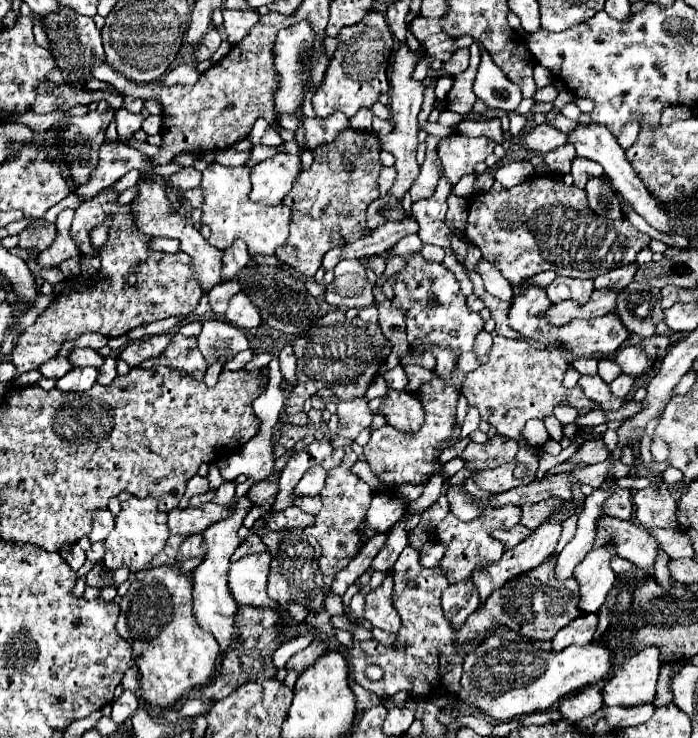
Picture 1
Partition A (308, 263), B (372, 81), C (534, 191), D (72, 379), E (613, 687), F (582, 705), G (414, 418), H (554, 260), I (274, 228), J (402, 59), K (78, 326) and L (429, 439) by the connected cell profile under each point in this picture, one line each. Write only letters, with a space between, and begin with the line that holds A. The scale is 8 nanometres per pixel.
A
B
C H
D
E
F
G
I
J
K
L

